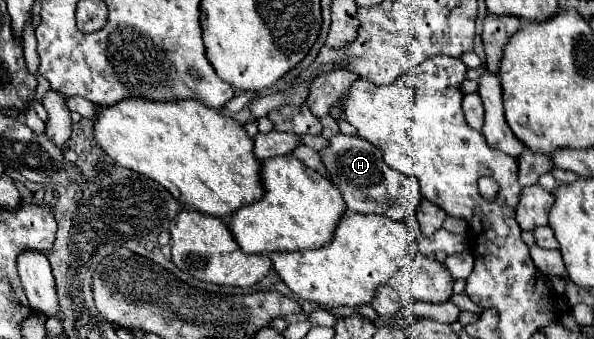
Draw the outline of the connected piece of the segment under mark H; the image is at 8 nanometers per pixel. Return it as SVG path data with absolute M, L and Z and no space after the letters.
M335 134L329 138L329 146L325 146L319 154L325 166L325 176L341 192L349 212L381 214L391 220L403 220L413 214L423 200L417 180L389 168L383 162L381 152L359 136Z

